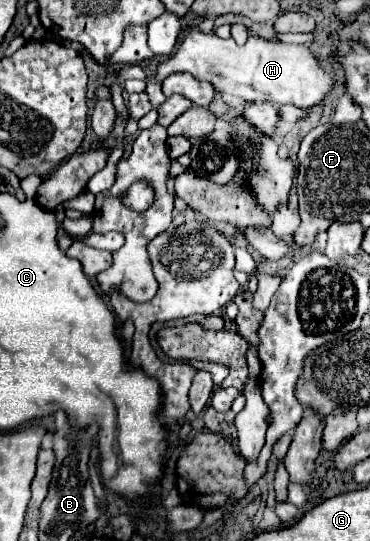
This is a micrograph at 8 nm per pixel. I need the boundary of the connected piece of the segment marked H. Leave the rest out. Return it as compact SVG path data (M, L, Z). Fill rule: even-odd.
M191 30L179 50L159 64L153 80L162 82L175 72L189 72L197 80L211 82L217 92L229 92L247 102L279 102L299 108L311 108L321 102L333 84L331 74L321 70L311 50L303 44L283 44L251 36L245 46L237 46L233 38L223 40L217 34L203 34L199 30Z

